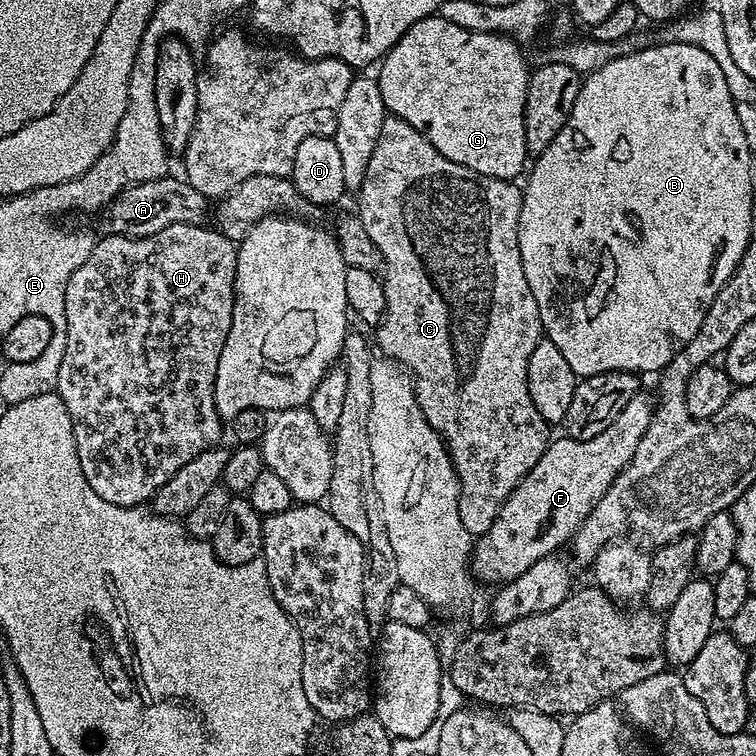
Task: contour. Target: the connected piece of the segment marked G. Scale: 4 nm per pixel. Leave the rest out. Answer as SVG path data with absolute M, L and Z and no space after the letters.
M439 14L422 18L414 22L379 61L378 79L385 109L410 122L410 126L422 133L438 154L450 158L450 162L458 162L490 178L515 181L530 160L524 125L530 64L524 61L524 52L519 47L523 48L513 37L462 30L462 26L446 22Z

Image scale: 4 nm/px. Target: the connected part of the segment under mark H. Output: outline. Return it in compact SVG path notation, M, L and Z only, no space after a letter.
M204 224L166 226L166 230L158 230L158 234L153 236L104 234L101 237L101 240L99 237L93 243L90 258L86 258L86 262L82 262L82 266L70 274L70 282L66 282L66 348L54 392L62 402L66 402L66 410L72 419L78 462L94 494L98 494L98 498L106 498L106 502L114 502L114 506L134 508L147 505L157 490L170 482L170 478L174 478L182 466L186 466L186 462L221 443L222 421L214 400L214 382L218 374L218 358L222 354L226 334L230 334L230 322L234 314L237 245L216 231L215 227Z

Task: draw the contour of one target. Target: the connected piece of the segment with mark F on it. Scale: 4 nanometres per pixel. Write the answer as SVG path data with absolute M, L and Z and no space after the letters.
M641 390L626 402L622 414L602 430L602 434L597 434L595 438L589 440L570 440L567 438L553 439L548 448L538 458L538 462L528 471L526 478L513 492L508 495L506 502L500 507L498 518L494 518L494 526L486 530L484 536L475 541L472 549L472 558L470 561L470 572L473 577L480 580L496 580L495 582L507 582L538 562L541 558L555 553L558 546L567 545L580 529L580 524L594 510L594 506L610 490L614 478L634 458L634 450L638 442L642 442L642 434L652 421L652 410L654 407L653 397L646 394L647 391Z

